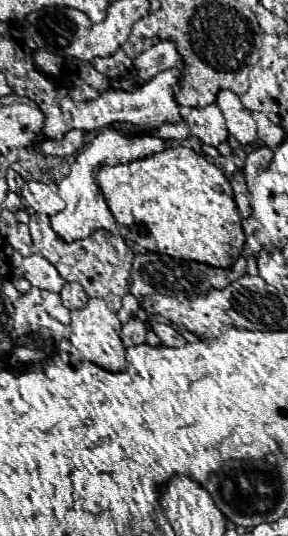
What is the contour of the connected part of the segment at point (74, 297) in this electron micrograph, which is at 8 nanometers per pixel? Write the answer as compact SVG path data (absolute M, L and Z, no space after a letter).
M66 283L60 291L60 299L66 309L82 309L88 301L86 293L82 291L82 287L78 283Z

